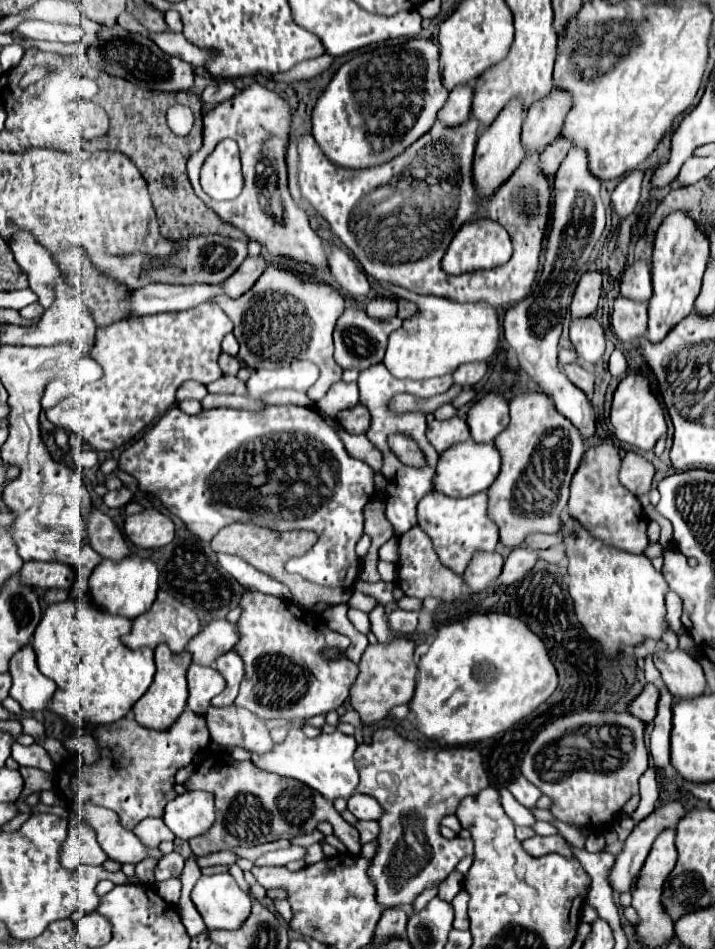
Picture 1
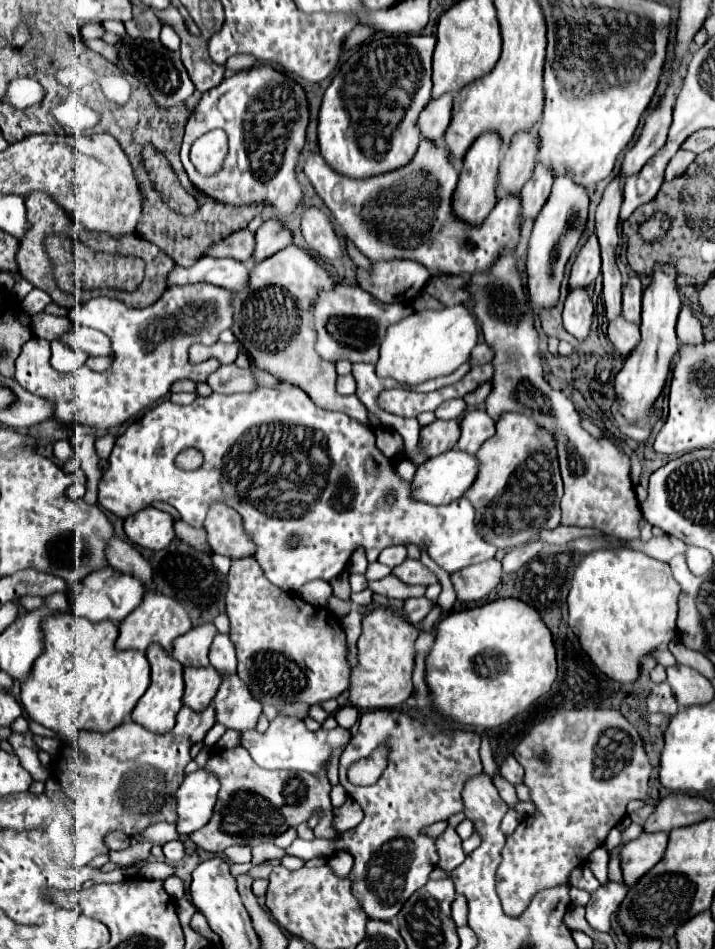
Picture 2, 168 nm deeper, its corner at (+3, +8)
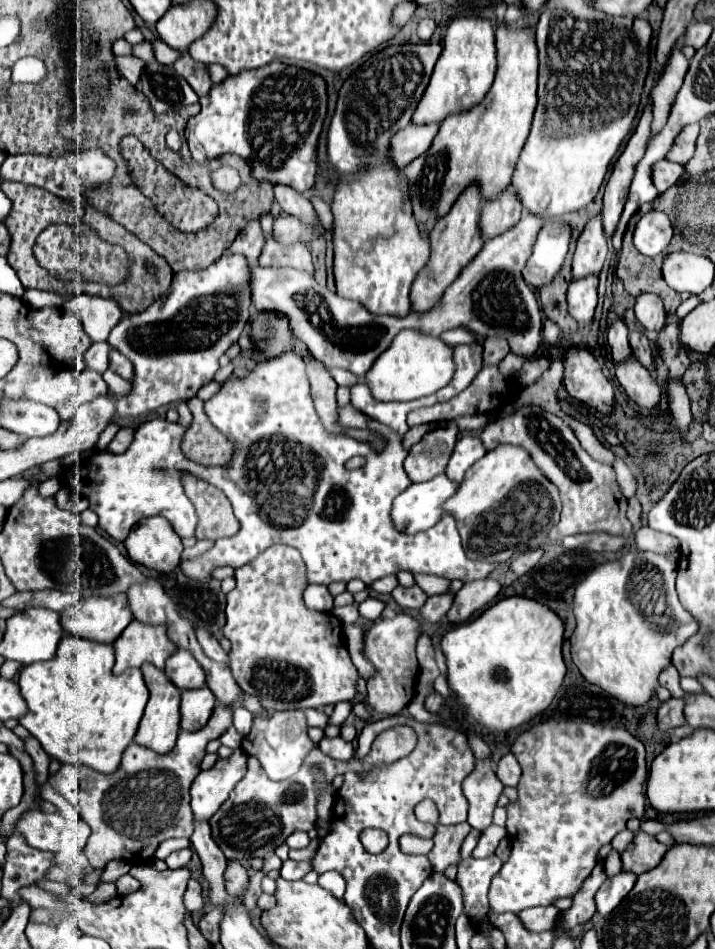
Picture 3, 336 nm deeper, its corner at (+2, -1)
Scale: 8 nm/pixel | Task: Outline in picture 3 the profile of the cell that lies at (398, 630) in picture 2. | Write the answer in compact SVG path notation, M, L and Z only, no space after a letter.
M396 615L394 619L378 619L364 631L364 657L374 665L376 673L368 679L368 705L382 715L398 715L414 697L414 683L418 675L416 639L420 623L410 615Z

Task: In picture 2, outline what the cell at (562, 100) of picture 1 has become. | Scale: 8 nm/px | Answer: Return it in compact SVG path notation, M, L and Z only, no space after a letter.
M535 128L529 132L519 132L511 146L505 150L497 174L499 198L507 194L519 194L523 184L531 178L535 168Z

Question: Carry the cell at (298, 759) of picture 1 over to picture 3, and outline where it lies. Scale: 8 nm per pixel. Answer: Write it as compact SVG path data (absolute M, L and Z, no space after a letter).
M282 711L270 717L256 717L252 731L242 739L242 749L260 761L272 781L284 781L292 777L300 769L304 757L318 747L318 743L310 741L306 729L306 717L302 711Z

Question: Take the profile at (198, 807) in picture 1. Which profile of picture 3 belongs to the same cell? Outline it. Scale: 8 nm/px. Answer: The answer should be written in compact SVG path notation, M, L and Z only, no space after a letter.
M236 749L232 757L218 759L212 769L202 771L194 779L190 787L194 821L208 821L220 809L232 787L244 777L246 759L248 755L242 749Z

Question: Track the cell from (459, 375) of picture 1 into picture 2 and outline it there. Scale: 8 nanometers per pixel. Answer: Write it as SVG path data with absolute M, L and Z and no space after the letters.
M479 342L479 344L473 348L469 360L471 360L473 366L479 366L479 364L487 364L487 362L491 362L493 356L495 356L493 348L491 348L489 344L485 344L485 342Z

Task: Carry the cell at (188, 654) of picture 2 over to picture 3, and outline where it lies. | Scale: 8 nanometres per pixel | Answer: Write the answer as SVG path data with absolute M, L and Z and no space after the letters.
M178 649L176 653L172 653L172 657L168 657L166 675L180 689L198 689L204 685L204 669L196 661L196 657L188 653L188 649Z

